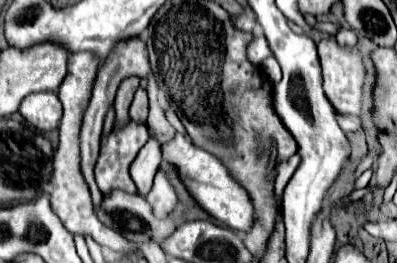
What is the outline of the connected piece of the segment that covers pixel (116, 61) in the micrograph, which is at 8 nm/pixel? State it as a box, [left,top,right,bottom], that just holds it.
[79,38,149,208]

